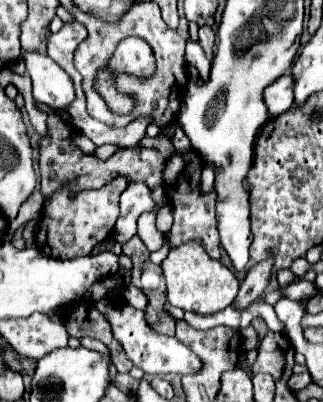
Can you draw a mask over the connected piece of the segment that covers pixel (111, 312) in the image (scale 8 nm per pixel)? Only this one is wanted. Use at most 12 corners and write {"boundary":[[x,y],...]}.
{"boundary":[[109,298],[105,312],[127,358],[145,374],[197,374],[185,344],[147,328],[143,310]]}

